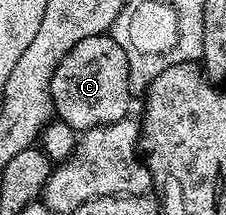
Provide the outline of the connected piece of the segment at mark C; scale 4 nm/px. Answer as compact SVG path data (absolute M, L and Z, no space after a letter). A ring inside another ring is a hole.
M109 34L90 36L65 58L61 58L61 66L57 66L57 74L53 74L51 83L55 116L82 134L109 122L128 119L133 93L129 86L129 62L125 58L125 50L117 46L117 42Z

